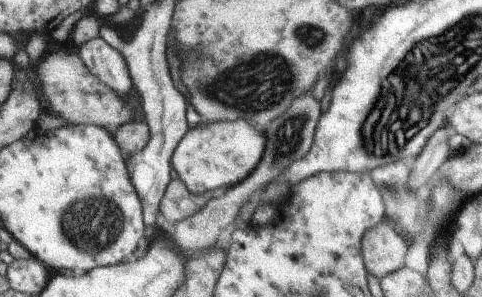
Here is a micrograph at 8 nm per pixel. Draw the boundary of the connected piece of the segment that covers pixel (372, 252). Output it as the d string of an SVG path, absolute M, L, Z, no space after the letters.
M384 220L363 238L363 256L369 273L381 280L404 267L409 243Z

